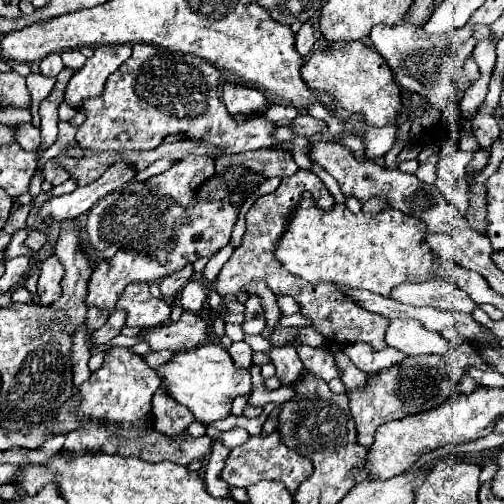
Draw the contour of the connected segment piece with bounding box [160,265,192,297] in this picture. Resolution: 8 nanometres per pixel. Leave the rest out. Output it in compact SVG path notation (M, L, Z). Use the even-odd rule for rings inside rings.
M192 265L184 267L184 269L168 275L168 277L164 277L160 281L160 293L162 293L162 297L174 297L176 293L180 293L190 277L192 277Z

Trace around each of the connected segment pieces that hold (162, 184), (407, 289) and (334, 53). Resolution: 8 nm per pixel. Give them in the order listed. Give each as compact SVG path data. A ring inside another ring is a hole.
M188 155L166 173L150 177L144 185L158 199L168 199L176 205L188 207L196 199L198 187L214 175L214 159Z
M430 279L422 283L400 283L390 291L390 299L414 307L434 307L434 309L450 309L450 311L464 311L472 313L476 303L464 293L460 287L444 281L444 279Z
M360 41L330 43L326 51L314 51L302 67L302 79L312 91L326 93L336 103L332 111L340 121L360 113L366 125L384 127L388 123L396 123L398 109L402 107L400 87L396 85L388 63L384 63L380 55L376 57L376 51Z

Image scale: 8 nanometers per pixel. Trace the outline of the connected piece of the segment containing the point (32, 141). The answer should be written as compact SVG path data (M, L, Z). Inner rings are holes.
M20 123L14 129L18 129L18 143L22 143L22 147L26 151L36 151L38 149L38 145L40 145L40 129L36 129L30 123Z

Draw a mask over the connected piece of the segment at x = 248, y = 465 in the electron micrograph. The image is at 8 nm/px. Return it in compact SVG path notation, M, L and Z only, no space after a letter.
M274 431L270 435L256 435L250 437L244 445L232 449L232 453L226 459L226 465L220 473L220 477L230 485L230 487L244 487L248 489L252 483L258 483L262 479L270 479L270 481L282 481L286 485L286 489L294 495L294 491L300 487L300 483L304 479L308 479L314 471L314 465L308 457L300 455L294 449L288 449L282 441L280 441L280 431Z

